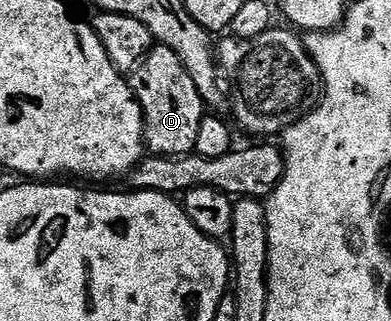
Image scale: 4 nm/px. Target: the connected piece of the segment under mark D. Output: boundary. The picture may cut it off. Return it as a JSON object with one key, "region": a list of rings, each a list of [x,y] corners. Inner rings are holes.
{"region":[[[152,46],[142,63],[130,72],[129,82],[143,114],[143,142],[152,155],[190,155],[197,145],[197,129],[205,114],[205,104],[193,77],[181,65],[173,49]]]}

